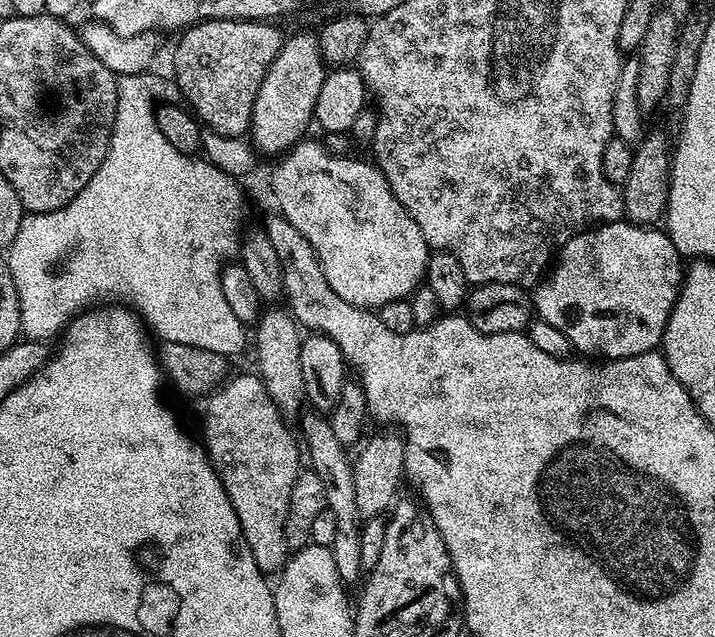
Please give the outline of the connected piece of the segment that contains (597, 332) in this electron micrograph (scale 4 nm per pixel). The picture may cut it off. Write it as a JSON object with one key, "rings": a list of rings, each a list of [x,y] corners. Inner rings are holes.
{"rings":[[[624,218],[612,224],[598,224],[571,236],[560,247],[550,271],[531,293],[532,307],[539,319],[562,330],[562,334],[570,338],[573,349],[585,357],[621,360],[637,356],[661,347],[666,322],[680,298],[680,285],[684,283],[686,268],[680,263],[680,252],[667,231],[659,227],[633,224]]]}

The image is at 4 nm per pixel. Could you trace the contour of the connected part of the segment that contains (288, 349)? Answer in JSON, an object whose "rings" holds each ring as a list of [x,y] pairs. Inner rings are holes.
{"rings":[[[268,306],[261,311],[260,318],[254,325],[254,331],[256,331],[257,368],[255,371],[266,386],[274,406],[280,408],[280,413],[285,418],[292,418],[292,415],[295,417],[306,404],[300,358],[302,354],[302,346],[300,345],[302,339],[301,325],[297,324],[296,319],[287,307]]]}

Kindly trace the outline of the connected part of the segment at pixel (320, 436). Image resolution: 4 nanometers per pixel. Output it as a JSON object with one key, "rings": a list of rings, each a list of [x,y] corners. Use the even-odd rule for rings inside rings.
{"rings":[[[308,410],[299,417],[299,420],[301,432],[299,435],[306,449],[307,463],[309,460],[312,463],[309,464],[311,471],[316,472],[318,478],[322,478],[322,486],[326,486],[327,507],[334,514],[334,518],[338,518],[338,534],[331,546],[334,566],[338,566],[338,574],[345,585],[352,586],[356,579],[357,581],[361,579],[365,571],[362,566],[362,546],[360,545],[362,517],[358,510],[358,502],[354,502],[353,461],[350,459],[349,449],[342,442],[338,442],[338,438],[334,435],[334,426],[327,415]],[[302,435],[304,435],[304,440]]]}

